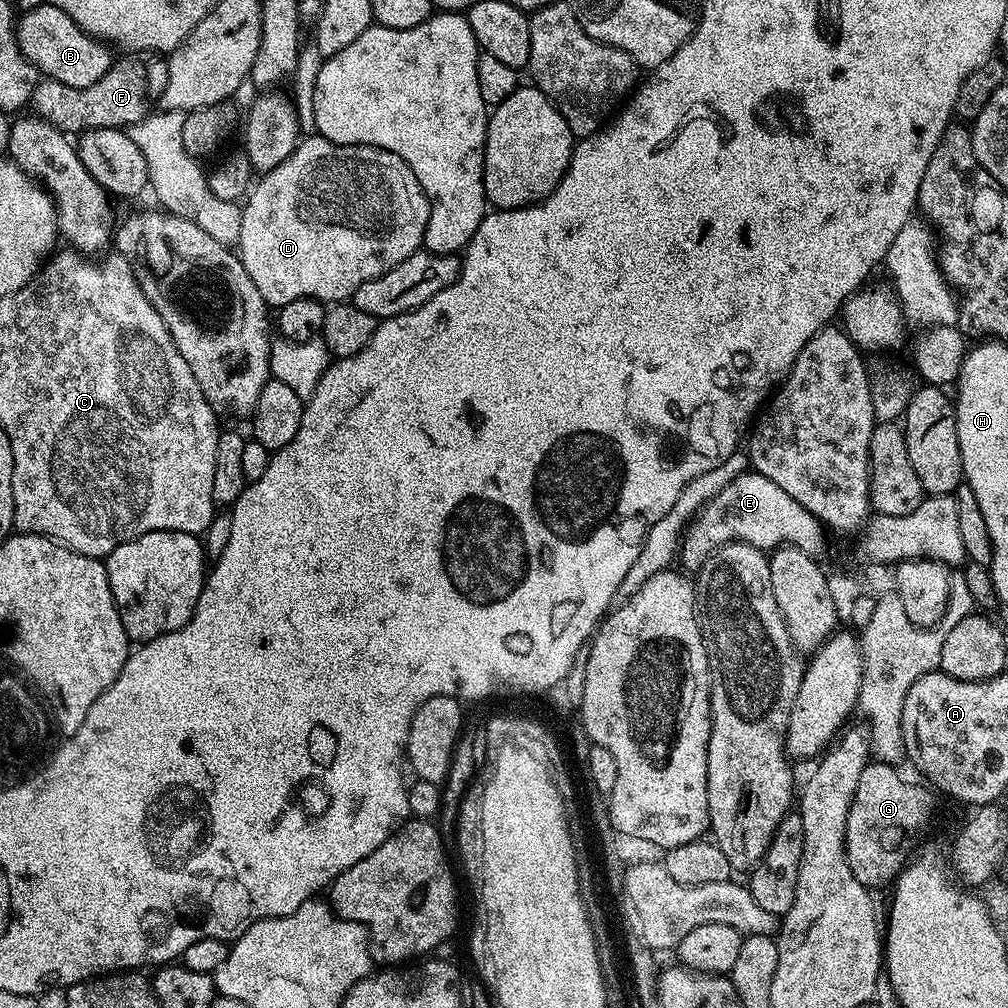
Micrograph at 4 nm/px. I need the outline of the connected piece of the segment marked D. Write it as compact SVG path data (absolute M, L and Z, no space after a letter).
M319 134L305 135L296 145L296 149L274 170L263 173L251 185L246 199L242 204L242 230L238 255L242 266L246 266L246 274L254 278L254 286L262 293L262 298L270 306L279 306L286 302L294 302L294 298L314 298L325 302L347 301L362 286L362 282L370 282L370 278L378 278L394 266L406 262L414 253L421 251L426 226L430 218L432 204L422 190L418 178L414 178L414 170L406 166L406 162L398 154L381 148L371 148L365 144L335 144Z

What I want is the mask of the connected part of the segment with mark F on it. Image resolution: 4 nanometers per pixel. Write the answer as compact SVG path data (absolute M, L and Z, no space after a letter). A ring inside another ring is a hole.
M130 54L113 66L91 86L66 86L43 79L37 84L30 104L33 111L65 134L81 133L98 127L127 128L148 114L146 108L146 64L144 56Z

